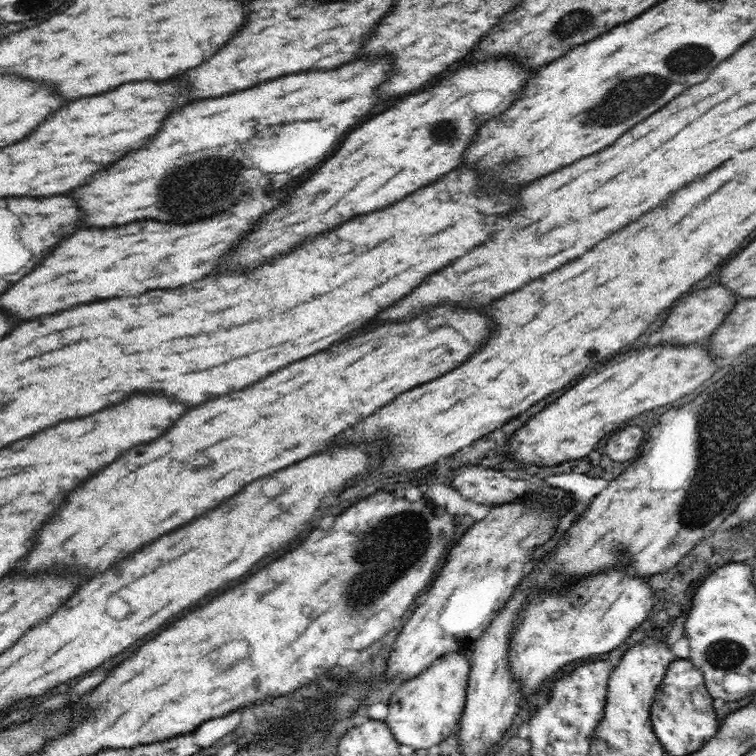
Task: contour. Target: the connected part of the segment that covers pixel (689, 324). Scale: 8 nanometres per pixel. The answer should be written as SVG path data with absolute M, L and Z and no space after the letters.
M720 284L712 286L712 288L706 288L706 290L698 290L696 294L680 298L680 302L676 302L676 306L672 308L666 324L660 330L662 332L662 342L694 344L694 342L698 342L702 338L712 336L714 330L722 324L726 314L729 314L739 299L726 286L720 286Z

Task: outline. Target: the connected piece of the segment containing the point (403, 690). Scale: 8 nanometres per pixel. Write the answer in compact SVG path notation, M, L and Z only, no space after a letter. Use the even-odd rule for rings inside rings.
M454 650L443 654L416 677L404 681L391 695L385 721L400 744L418 751L426 750L458 731L471 669L470 659L465 652L466 650Z

